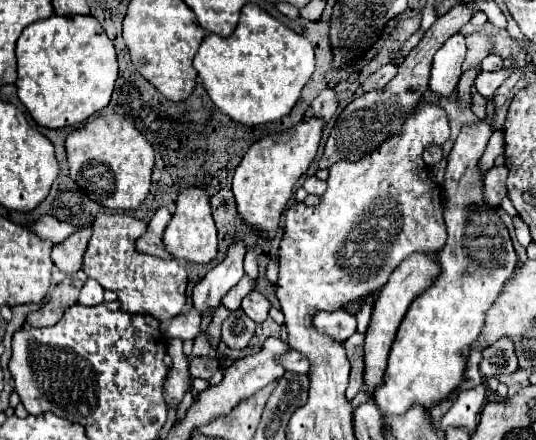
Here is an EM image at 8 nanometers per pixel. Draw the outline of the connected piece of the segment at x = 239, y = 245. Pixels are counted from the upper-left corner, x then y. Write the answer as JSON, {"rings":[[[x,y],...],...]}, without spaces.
{"rings":[[[233,238],[233,244],[227,250],[223,262],[211,268],[205,278],[201,278],[193,288],[193,306],[203,314],[207,304],[217,308],[221,298],[243,278],[243,258],[245,258],[245,242],[241,238]]]}

